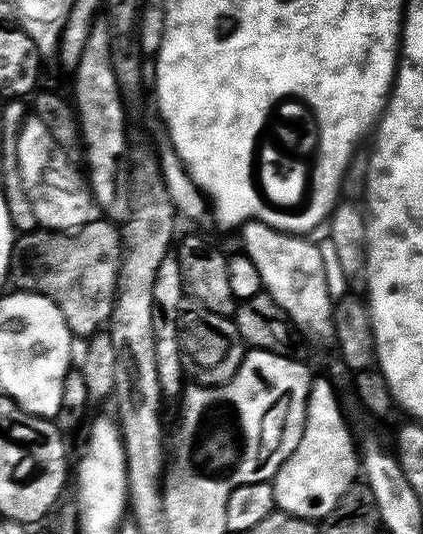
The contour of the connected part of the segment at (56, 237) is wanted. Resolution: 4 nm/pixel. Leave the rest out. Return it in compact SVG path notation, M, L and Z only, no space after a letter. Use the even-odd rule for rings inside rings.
M96 221L73 232L35 230L22 236L21 259L22 255L23 271L31 286L28 288L39 293L44 290L43 282L47 282L49 297L63 310L80 336L95 336L104 330L106 322L114 320L115 299L119 296L125 262L125 239L114 222ZM75 282L79 284L70 291L71 283Z

